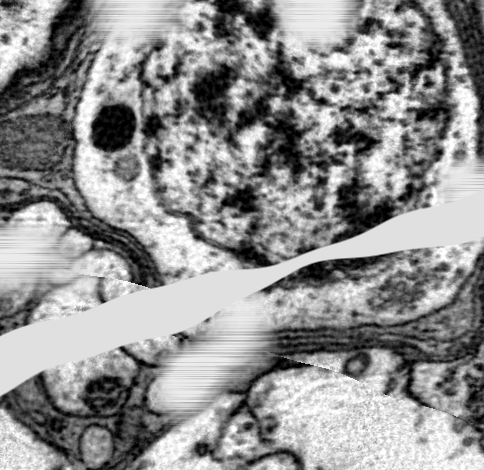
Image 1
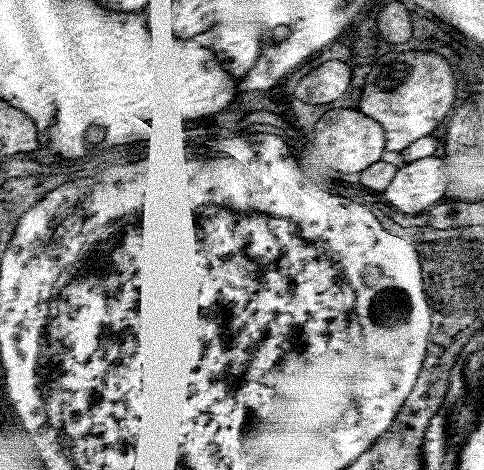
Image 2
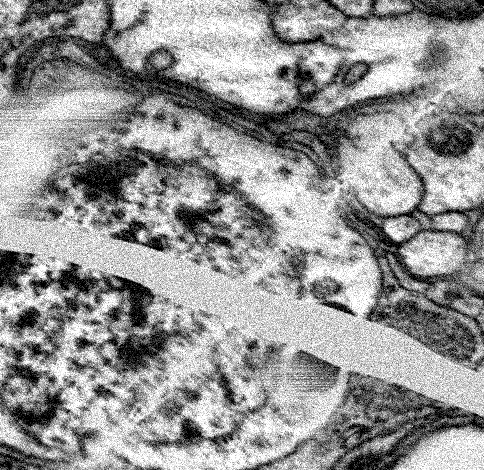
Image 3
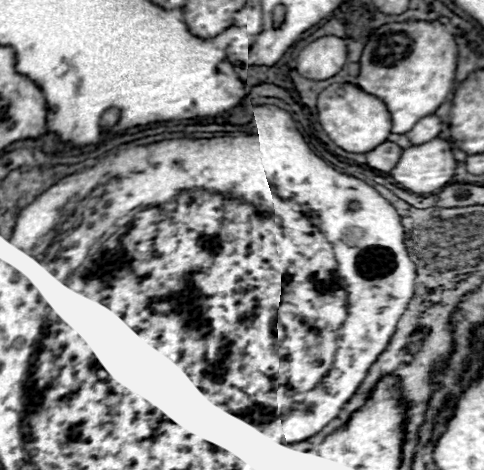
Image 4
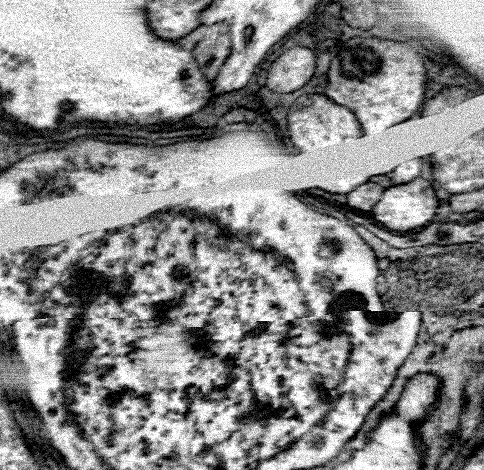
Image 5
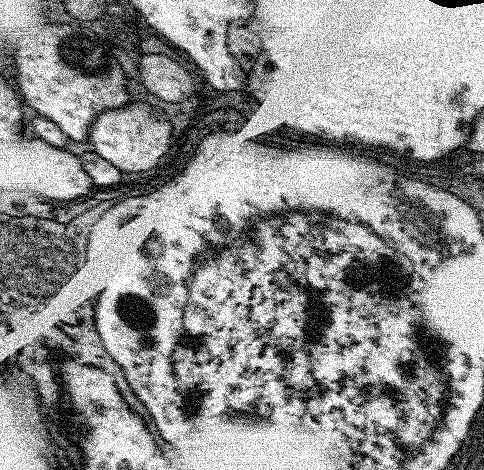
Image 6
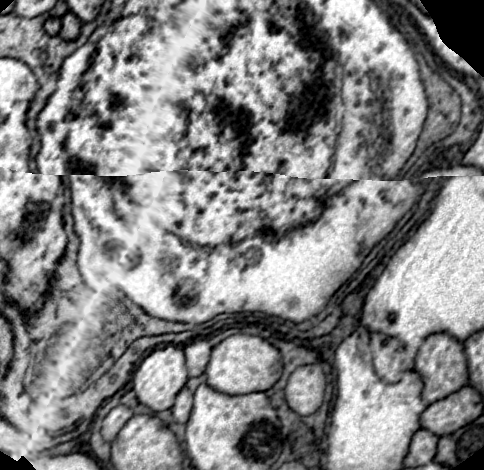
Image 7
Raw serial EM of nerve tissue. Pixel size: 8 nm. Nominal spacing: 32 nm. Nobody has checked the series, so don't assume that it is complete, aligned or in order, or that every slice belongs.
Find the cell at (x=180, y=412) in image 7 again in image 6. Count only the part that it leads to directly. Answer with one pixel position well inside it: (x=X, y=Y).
(x=44, y=128)

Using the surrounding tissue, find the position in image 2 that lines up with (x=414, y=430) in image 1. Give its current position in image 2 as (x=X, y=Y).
(x=26, y=70)

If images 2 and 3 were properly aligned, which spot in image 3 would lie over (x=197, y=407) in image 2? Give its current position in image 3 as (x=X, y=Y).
(x=86, y=359)

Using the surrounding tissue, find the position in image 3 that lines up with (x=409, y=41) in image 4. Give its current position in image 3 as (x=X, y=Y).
(x=468, y=141)

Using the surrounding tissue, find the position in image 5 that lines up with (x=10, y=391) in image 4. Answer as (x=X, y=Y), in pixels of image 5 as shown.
(x=49, y=360)

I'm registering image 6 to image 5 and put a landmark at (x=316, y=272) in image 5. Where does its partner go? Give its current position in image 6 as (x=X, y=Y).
(x=167, y=274)

